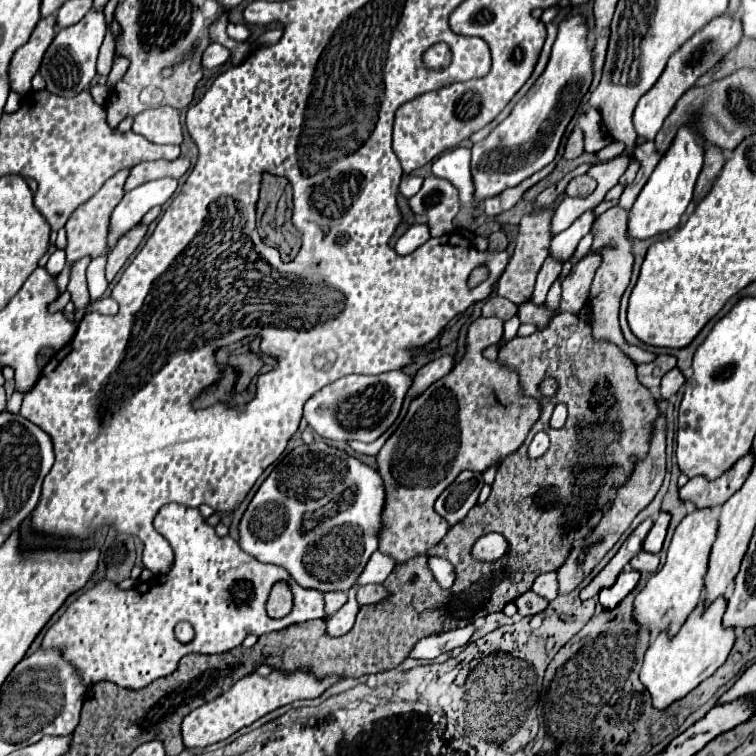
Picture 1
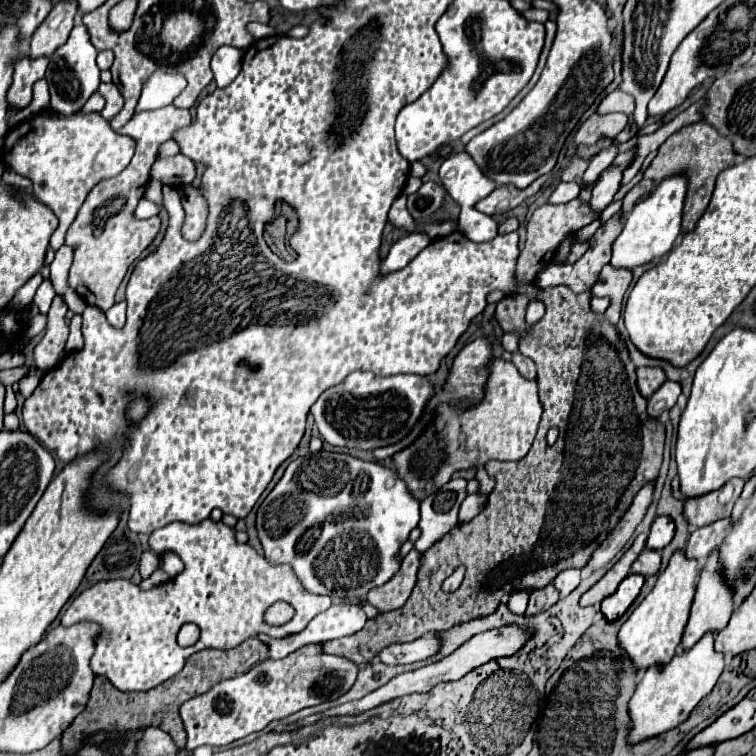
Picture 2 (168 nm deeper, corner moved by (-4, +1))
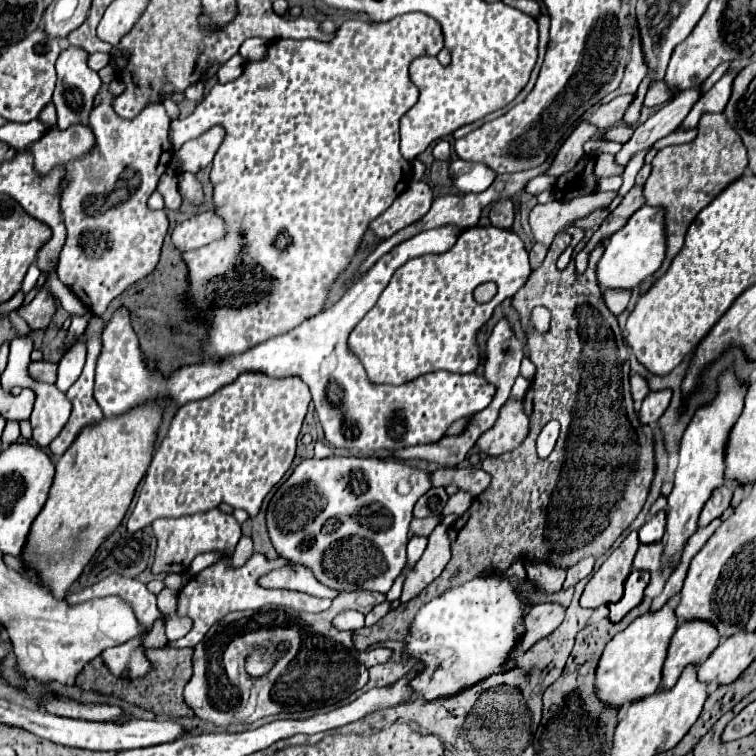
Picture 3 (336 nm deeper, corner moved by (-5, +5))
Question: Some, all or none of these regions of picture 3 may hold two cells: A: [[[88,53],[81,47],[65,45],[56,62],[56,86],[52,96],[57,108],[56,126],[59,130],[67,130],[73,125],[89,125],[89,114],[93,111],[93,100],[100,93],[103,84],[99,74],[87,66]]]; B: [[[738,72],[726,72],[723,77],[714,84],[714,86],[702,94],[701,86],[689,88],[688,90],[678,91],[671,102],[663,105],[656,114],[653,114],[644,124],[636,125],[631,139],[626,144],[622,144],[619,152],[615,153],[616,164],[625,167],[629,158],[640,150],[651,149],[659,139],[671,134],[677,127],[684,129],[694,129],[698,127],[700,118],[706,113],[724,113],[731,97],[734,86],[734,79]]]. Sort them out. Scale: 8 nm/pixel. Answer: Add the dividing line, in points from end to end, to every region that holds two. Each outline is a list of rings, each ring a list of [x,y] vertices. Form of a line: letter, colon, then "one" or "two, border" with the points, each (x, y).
A: one
B: two, border (702, 94), (686, 113), (680, 126)

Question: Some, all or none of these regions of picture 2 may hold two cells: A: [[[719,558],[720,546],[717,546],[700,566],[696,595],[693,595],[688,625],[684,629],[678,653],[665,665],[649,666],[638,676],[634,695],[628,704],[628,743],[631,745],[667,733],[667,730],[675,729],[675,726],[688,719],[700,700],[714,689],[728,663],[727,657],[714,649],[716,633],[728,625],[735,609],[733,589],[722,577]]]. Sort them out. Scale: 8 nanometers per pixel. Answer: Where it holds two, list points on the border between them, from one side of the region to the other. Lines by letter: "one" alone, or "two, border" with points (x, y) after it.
A: two, border (715, 633), (709, 631), (689, 648), (680, 648)

